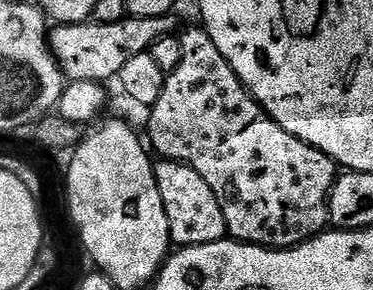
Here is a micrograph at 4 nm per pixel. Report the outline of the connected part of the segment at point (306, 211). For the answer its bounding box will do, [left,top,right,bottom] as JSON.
[146,28,337,250]

